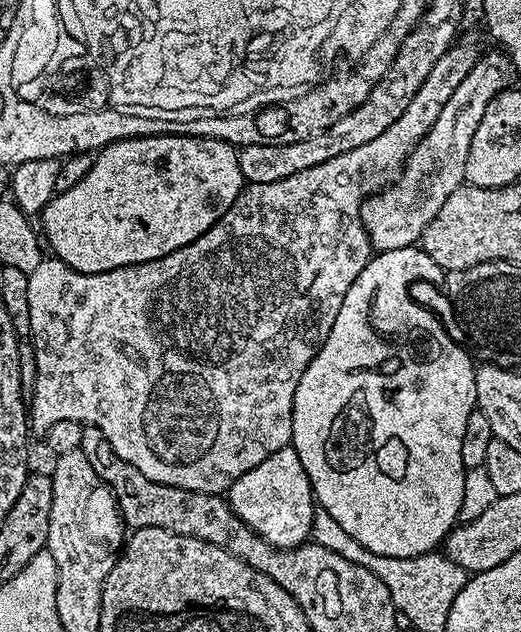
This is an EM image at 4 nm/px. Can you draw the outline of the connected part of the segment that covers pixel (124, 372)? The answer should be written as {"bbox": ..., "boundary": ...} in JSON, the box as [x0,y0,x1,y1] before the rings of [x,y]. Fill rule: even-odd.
{"bbox":[25,32,483,494],"boundary":[[[465,32],[460,33],[459,39],[450,46],[442,57],[439,58],[433,66],[431,66],[431,72],[427,74],[427,78],[423,78],[423,84],[419,86],[419,90],[415,90],[415,96],[411,98],[411,102],[408,103],[407,108],[403,110],[402,114],[395,122],[391,123],[391,126],[387,127],[387,130],[383,134],[379,134],[377,138],[371,139],[366,145],[358,146],[353,150],[348,150],[345,154],[339,154],[331,161],[323,162],[321,165],[311,166],[310,169],[303,170],[302,172],[296,172],[291,174],[290,177],[283,178],[281,181],[271,182],[273,188],[255,188],[252,184],[246,183],[245,186],[249,190],[242,189],[245,193],[243,196],[241,193],[239,196],[241,200],[235,198],[234,202],[237,203],[237,208],[232,208],[233,212],[227,209],[222,220],[221,217],[218,220],[221,224],[216,224],[217,228],[213,225],[210,226],[213,232],[207,229],[209,236],[205,234],[205,240],[196,238],[195,242],[191,242],[188,246],[184,247],[183,250],[175,250],[167,258],[155,258],[149,260],[144,266],[127,266],[126,268],[116,268],[114,272],[108,274],[79,274],[77,269],[68,268],[63,266],[61,260],[54,260],[52,258],[42,259],[39,266],[35,266],[33,272],[28,273],[27,280],[29,285],[25,288],[25,304],[29,307],[29,332],[33,335],[33,355],[31,356],[32,367],[35,368],[41,364],[41,376],[38,376],[35,372],[31,376],[31,384],[33,385],[33,397],[30,395],[27,400],[27,419],[31,425],[34,433],[45,434],[51,430],[51,426],[54,426],[55,422],[60,422],[63,419],[73,419],[75,422],[82,426],[88,426],[90,428],[98,428],[103,430],[103,438],[107,438],[107,442],[115,450],[115,454],[119,454],[119,458],[123,458],[123,462],[131,462],[131,466],[135,466],[135,470],[139,470],[139,474],[147,474],[147,478],[151,478],[151,482],[163,482],[167,486],[179,486],[183,490],[195,490],[196,492],[214,492],[216,494],[228,493],[229,487],[227,482],[231,482],[231,478],[236,478],[237,474],[247,474],[247,470],[251,470],[251,466],[255,466],[255,462],[263,462],[263,458],[267,458],[267,454],[271,454],[271,450],[283,450],[284,448],[290,447],[293,439],[293,403],[295,402],[295,386],[301,378],[303,378],[303,372],[307,370],[307,366],[311,362],[311,358],[321,344],[324,343],[325,339],[331,334],[331,326],[335,326],[335,317],[333,312],[339,314],[339,308],[343,306],[343,298],[347,294],[347,290],[351,290],[351,282],[355,282],[355,278],[359,278],[359,274],[363,270],[363,266],[367,266],[367,262],[371,259],[371,247],[367,230],[360,218],[361,204],[364,203],[369,196],[373,196],[380,192],[382,189],[388,189],[390,185],[394,183],[397,176],[401,172],[401,167],[404,164],[404,160],[411,154],[416,144],[419,142],[424,135],[428,134],[429,129],[433,126],[435,118],[438,117],[446,105],[447,98],[459,87],[459,82],[463,81],[463,78],[470,73],[471,68],[477,64],[477,60],[483,55],[483,47],[481,48],[481,36],[477,32]]]}

